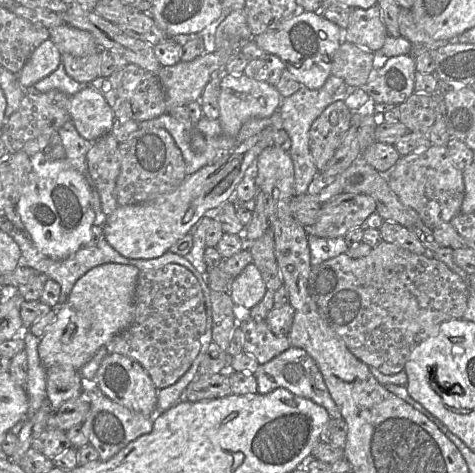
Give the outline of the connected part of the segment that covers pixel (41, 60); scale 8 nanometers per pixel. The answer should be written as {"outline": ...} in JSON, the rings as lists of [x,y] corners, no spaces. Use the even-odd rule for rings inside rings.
{"outline":[[[50,38],[41,43],[31,54],[18,74],[18,81],[25,90],[54,72],[62,62],[62,53]]]}

